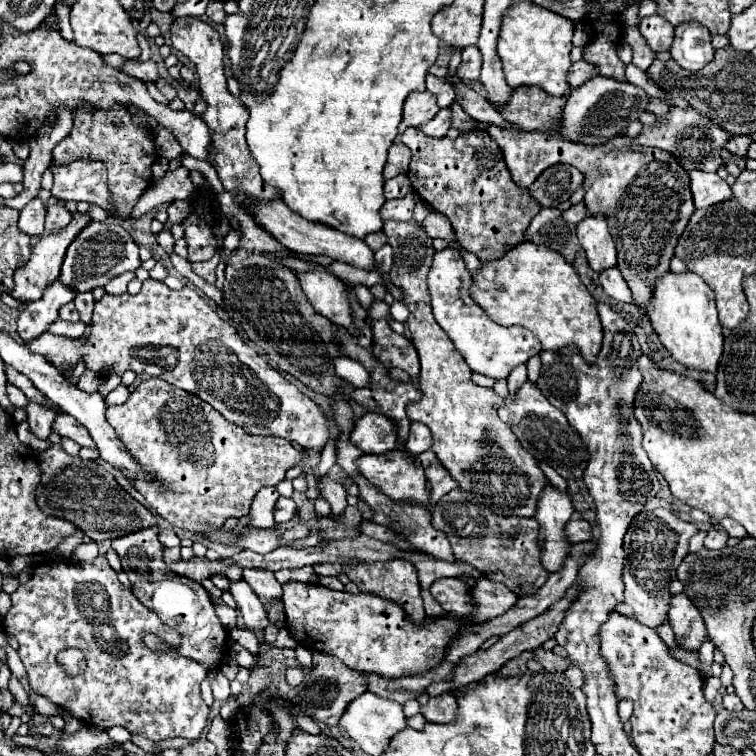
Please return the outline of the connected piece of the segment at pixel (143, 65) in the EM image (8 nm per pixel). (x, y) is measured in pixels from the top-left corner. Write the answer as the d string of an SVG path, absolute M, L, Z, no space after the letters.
M128 60L128 64L122 68L126 74L140 78L142 82L156 82L158 78L158 66L154 60L146 60L146 62L138 62L138 60Z

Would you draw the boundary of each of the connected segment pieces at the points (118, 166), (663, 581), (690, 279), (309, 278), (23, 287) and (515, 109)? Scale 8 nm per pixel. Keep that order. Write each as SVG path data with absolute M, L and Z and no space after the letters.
M124 108L110 112L96 110L92 114L78 112L74 114L74 130L54 148L54 164L62 166L74 160L102 160L106 164L110 204L120 220L130 220L138 198L150 184L150 166L156 160L154 138L148 130L134 126L130 112Z
M656 508L652 514L638 514L624 536L624 602L618 604L618 612L638 618L638 622L656 628L668 620L668 586L676 578L678 564L686 558L688 542L696 534L696 526L680 520L672 510Z
M668 272L656 282L656 290L648 308L648 318L654 332L660 336L672 358L686 368L696 368L700 372L718 372L718 362L724 348L722 324L718 320L714 292L696 274L672 274Z
M318 268L312 272L300 272L298 278L306 298L318 314L326 316L336 326L348 328L348 332L354 332L346 288L334 274L328 274L324 268Z
M76 212L72 222L62 230L62 232L56 232L56 234L46 234L42 238L38 238L38 246L34 246L32 250L32 258L22 266L18 268L18 272L14 272L14 288L8 292L12 298L20 300L20 302L34 302L42 296L44 288L54 282L60 274L60 266L62 266L62 260L64 260L64 252L68 248L68 244L76 238L76 234L90 222L90 216L88 214L80 214Z
M518 86L512 90L506 108L494 108L502 114L504 120L522 128L522 130L540 130L552 132L562 114L562 106L566 104L566 96L554 98L542 92L542 88L534 86Z

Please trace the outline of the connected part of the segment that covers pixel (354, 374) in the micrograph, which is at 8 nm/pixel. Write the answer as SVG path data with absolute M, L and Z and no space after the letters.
M336 358L336 374L358 388L368 384L368 372L362 368L362 364L350 358Z

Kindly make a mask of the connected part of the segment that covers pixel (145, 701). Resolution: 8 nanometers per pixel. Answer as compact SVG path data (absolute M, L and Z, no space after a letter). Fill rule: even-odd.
M98 558L96 564L68 564L68 562L52 562L36 566L32 578L18 586L18 590L10 596L12 606L2 620L2 628L6 634L18 638L20 648L18 654L26 666L28 682L32 692L48 698L52 704L64 708L72 716L82 722L108 730L112 726L124 726L132 734L142 734L150 740L164 740L174 736L184 736L188 740L196 740L208 720L208 706L200 696L200 682L206 678L206 670L200 668L196 660L152 652L142 644L142 632L154 632L164 638L168 644L180 644L180 634L162 624L154 612L150 612L140 600L134 598L130 590L126 590L114 568L106 562L106 558ZM64 648L78 648L86 656L86 672L82 676L68 676L56 662L56 654Z

